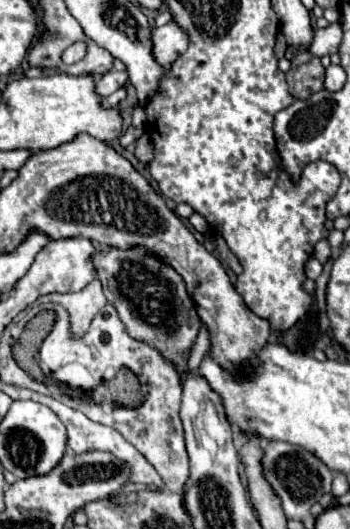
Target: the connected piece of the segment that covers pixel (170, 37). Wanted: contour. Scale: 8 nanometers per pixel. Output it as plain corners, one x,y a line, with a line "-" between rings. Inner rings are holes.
169,21
163,27
153,29
153,55
161,65
171,65
175,57
183,55
187,51
187,33
175,25
175,21

